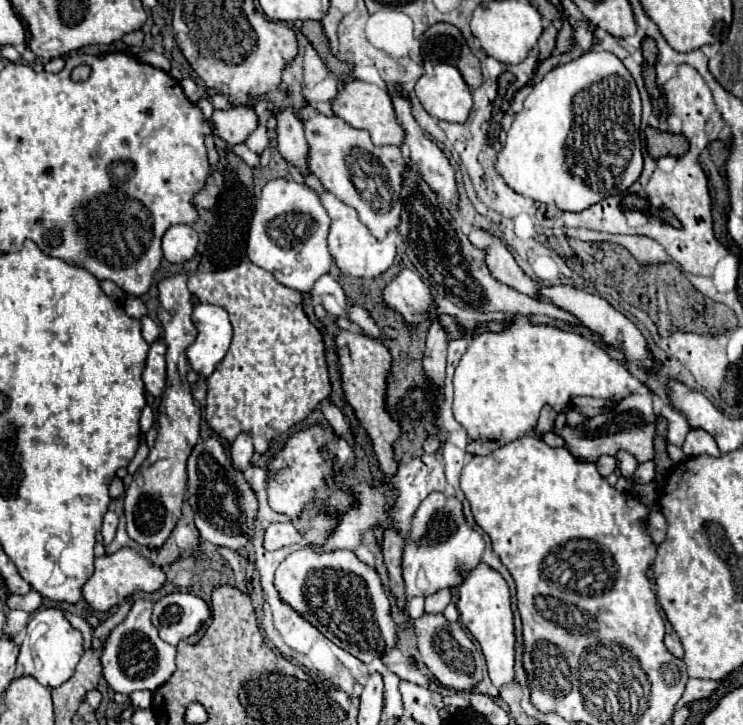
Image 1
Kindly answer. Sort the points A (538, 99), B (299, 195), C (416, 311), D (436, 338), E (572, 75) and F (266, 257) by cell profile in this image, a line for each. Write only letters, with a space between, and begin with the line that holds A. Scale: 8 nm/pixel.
A E
B F
C
D

